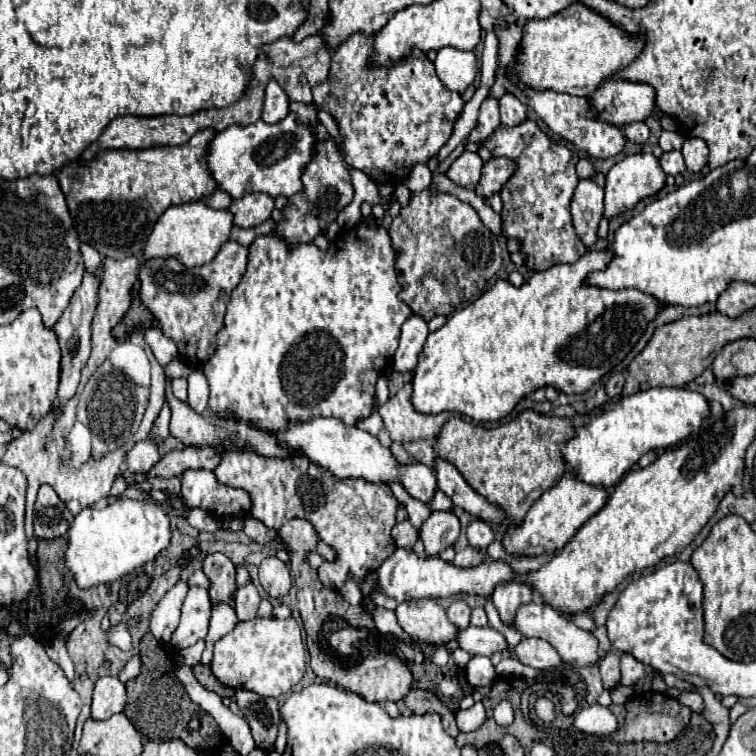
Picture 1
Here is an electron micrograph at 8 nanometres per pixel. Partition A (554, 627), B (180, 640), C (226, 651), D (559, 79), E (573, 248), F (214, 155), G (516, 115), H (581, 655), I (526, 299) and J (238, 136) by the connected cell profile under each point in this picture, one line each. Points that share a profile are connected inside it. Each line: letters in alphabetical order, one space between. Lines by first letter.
A H
B
C
D
E
F J
G
I

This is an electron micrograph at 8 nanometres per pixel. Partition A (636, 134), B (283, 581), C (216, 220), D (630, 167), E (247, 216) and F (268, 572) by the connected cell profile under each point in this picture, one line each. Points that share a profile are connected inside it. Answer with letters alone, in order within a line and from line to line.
A
B F
C
D
E

